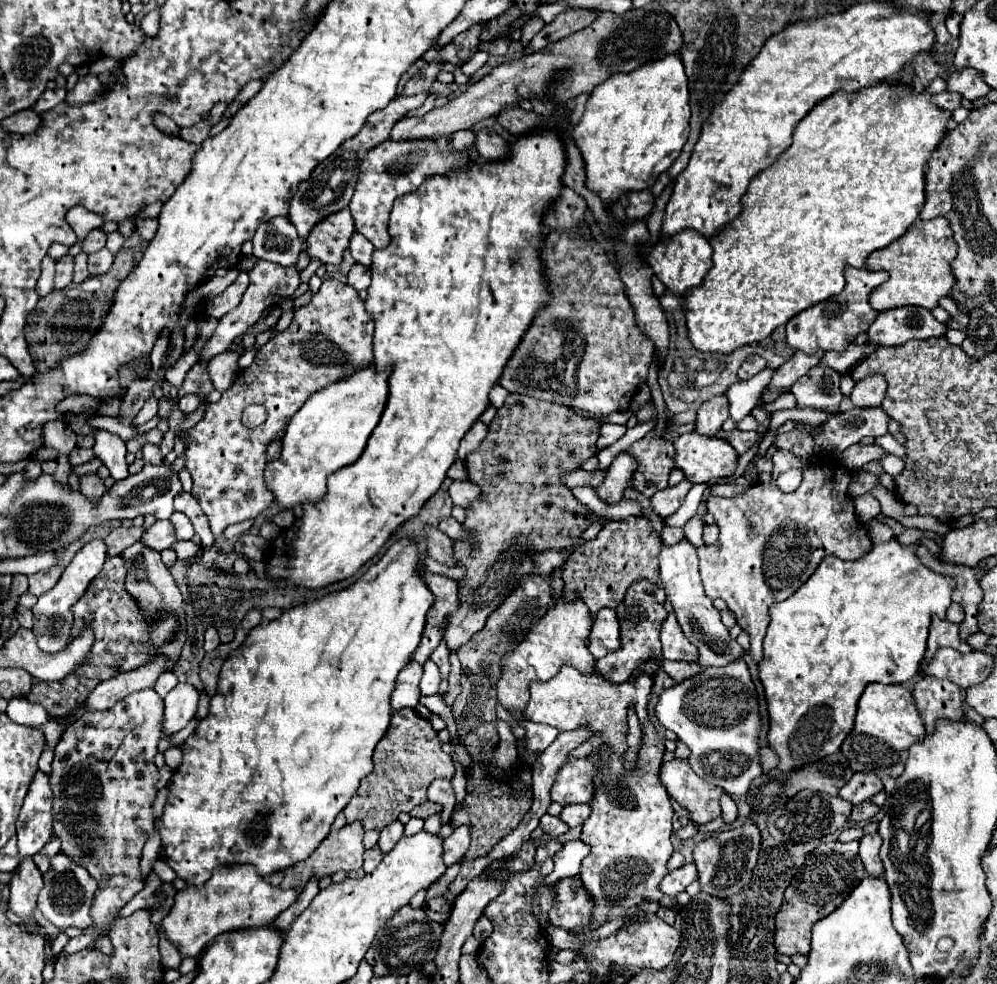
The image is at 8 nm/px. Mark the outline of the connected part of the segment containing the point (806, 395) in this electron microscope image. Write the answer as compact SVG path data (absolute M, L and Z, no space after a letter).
M812 367L802 375L790 389L796 395L798 407L814 407L822 411L838 411L840 393L840 373L830 367Z

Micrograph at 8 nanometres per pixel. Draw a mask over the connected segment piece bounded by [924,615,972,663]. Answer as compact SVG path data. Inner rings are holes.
M934 615L932 625L930 625L930 637L928 637L928 651L926 651L926 661L932 659L934 651L938 647L952 647L960 653L970 653L972 647L960 639L960 631L956 623L950 623L948 619L940 619L938 615Z

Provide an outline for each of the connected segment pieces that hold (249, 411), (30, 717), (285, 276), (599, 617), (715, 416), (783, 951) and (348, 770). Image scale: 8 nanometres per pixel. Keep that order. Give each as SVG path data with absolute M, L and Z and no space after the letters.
M250 405L242 413L242 423L246 423L246 427L250 429L262 425L264 421L266 421L266 409L262 405Z
M12 699L6 707L6 715L14 721L14 723L22 723L22 725L30 725L30 727L38 727L44 725L50 717L48 713L38 707L28 703L26 699Z
M258 261L256 267L250 271L250 285L248 285L240 305L236 309L232 309L230 313L226 313L224 317L218 319L218 327L216 327L214 335L206 341L206 345L202 347L202 351L198 355L200 361L210 361L212 357L224 353L234 337L238 337L240 333L250 329L268 307L278 305L282 297L290 297L298 285L300 285L300 275L298 275L296 267L278 267L276 263L262 263L262 261Z
M602 609L594 615L588 635L588 651L594 659L602 659L618 649L618 619L614 609Z
M716 395L698 409L698 417L694 423L696 433L714 437L726 419L728 419L728 399L724 395Z
M830 841L818 845L812 853L808 853L804 865L798 869L796 877L788 885L782 907L776 913L776 955L808 955L812 925L830 915L834 909L838 909L842 901L852 893L852 889L864 879L864 875L866 871L858 857L858 841Z
M400 539L354 585L350 585L344 591L330 593L322 599L292 607L290 611L284 611L282 617L276 621L260 623L248 633L246 641L236 651L232 651L230 657L226 657L222 671L218 675L216 695L210 699L208 715L198 723L196 731L180 745L184 759L178 765L178 769L172 771L172 779L168 785L168 799L158 827L162 837L158 855L176 871L180 879L186 881L188 887L200 889L212 877L214 867L220 865L228 867L228 865L250 863L256 867L256 873L264 877L276 871L284 871L312 855L314 847L318 847L322 839L330 833L330 825L334 823L336 815L346 807L346 803L358 789L360 779L372 771L374 747L386 733L386 727L390 725L390 717L392 717L390 695L394 691L398 671L402 671L402 667L410 663L410 655L420 643L426 611L432 607L432 599L434 597L430 595L430 589L426 587L426 583L422 583L418 573L418 549L414 541Z

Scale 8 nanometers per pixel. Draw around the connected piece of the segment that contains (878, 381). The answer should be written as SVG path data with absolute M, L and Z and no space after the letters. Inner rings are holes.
M870 375L856 381L850 399L856 407L878 407L886 395L886 379L882 375Z

